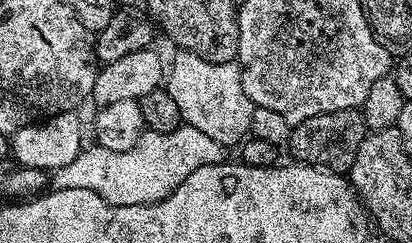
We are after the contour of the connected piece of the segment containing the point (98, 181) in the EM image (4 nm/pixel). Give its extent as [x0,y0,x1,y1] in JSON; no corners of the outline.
[49,124,227,205]

